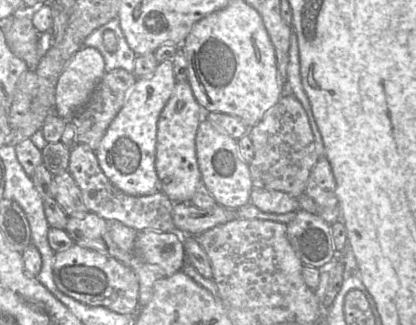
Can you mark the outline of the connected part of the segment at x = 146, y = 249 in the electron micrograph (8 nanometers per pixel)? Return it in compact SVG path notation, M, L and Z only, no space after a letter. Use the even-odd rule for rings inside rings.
M144 230L138 232L134 251L144 262L159 267L162 277L182 271L186 255L180 234Z

